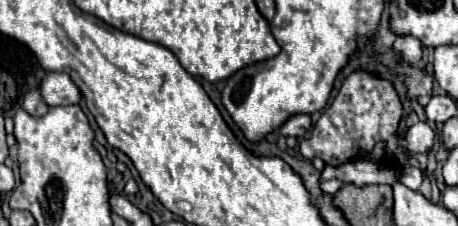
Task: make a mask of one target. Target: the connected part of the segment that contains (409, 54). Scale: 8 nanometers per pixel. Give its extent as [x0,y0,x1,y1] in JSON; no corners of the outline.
[394,35,422,65]

